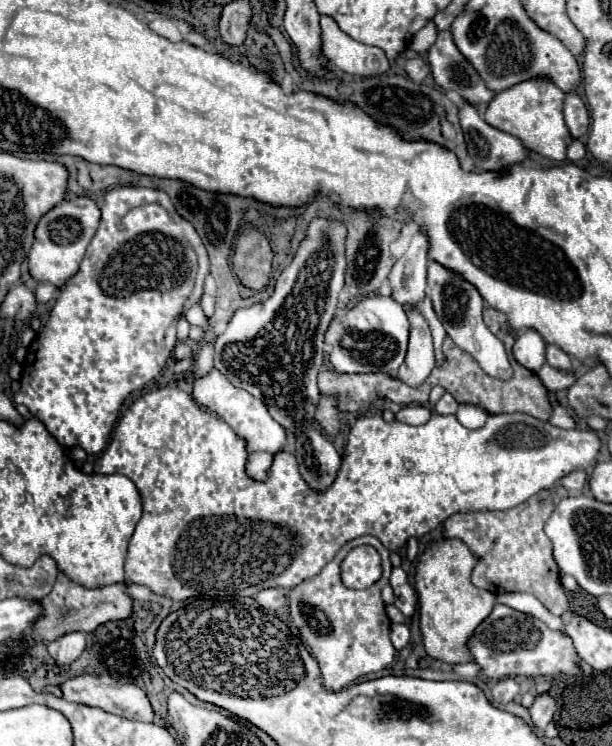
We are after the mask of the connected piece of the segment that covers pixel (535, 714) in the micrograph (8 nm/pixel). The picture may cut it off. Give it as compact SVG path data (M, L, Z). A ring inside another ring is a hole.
M549 692L537 694L537 696L535 696L535 702L533 702L531 710L529 710L535 728L537 728L537 730L545 730L545 726L547 726L547 724L551 722L551 718L553 718L555 710L557 710L557 702L555 702L555 698L553 698Z

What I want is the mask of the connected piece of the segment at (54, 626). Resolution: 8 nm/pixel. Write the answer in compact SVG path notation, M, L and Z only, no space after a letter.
M59 572L55 588L43 600L43 608L45 608L45 616L39 618L39 622L35 624L37 638L35 640L29 638L27 640L29 646L33 642L39 642L41 638L51 642L67 632L93 632L97 626L101 626L109 620L125 620L131 616L133 604L131 604L129 594L125 592L125 584L111 584L111 586L103 586L103 588L85 588L85 586L69 580L63 572Z

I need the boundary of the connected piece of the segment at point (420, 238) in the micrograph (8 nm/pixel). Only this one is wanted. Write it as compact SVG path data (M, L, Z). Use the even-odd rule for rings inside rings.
M419 230L407 248L407 252L395 262L389 282L391 282L391 298L399 304L417 304L425 298L427 290L427 234Z

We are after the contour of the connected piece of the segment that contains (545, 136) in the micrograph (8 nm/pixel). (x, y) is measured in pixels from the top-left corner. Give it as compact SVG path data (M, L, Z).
M527 80L509 90L499 92L485 110L485 122L497 130L523 140L523 144L555 162L567 160L569 134L563 122L563 98L565 94L551 80Z

